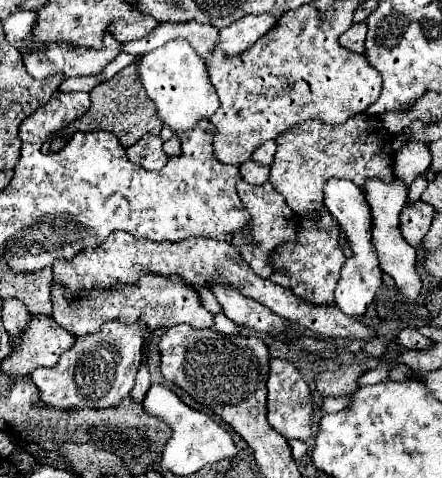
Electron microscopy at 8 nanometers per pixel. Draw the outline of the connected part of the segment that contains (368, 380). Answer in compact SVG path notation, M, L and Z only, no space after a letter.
M380 364L376 370L370 370L370 372L366 372L366 374L362 374L358 378L358 388L368 386L368 384L376 384L376 382L382 382L386 376L388 376L388 368L384 368L384 364Z

